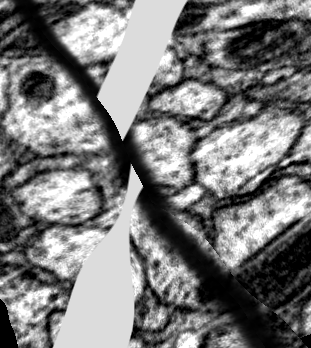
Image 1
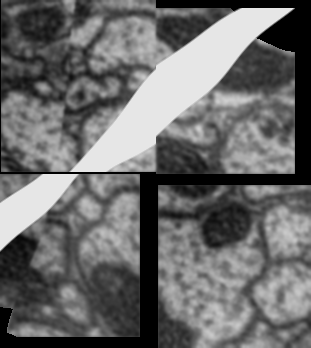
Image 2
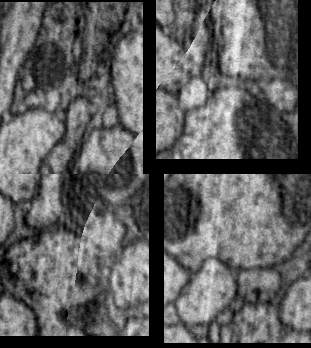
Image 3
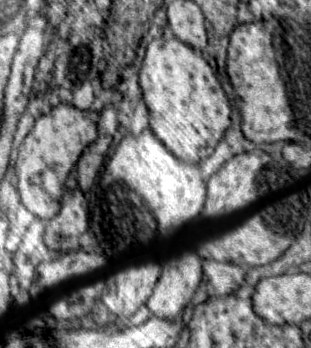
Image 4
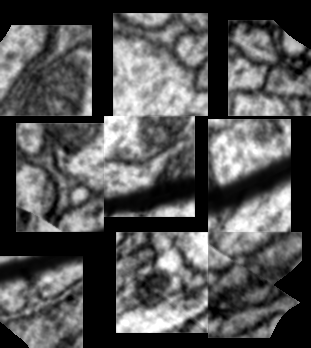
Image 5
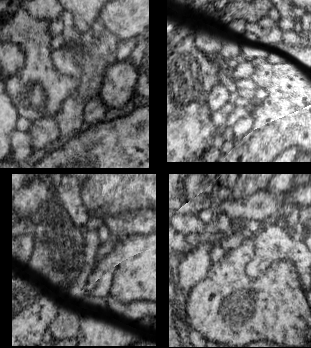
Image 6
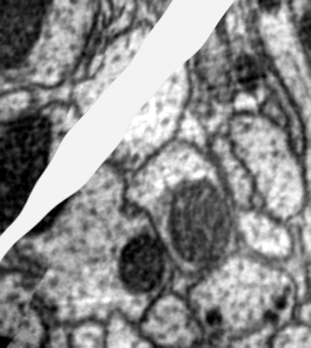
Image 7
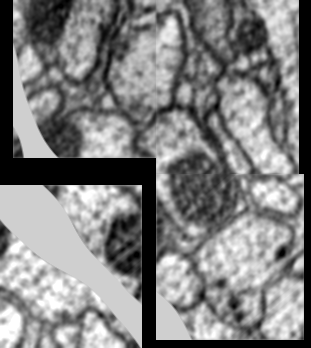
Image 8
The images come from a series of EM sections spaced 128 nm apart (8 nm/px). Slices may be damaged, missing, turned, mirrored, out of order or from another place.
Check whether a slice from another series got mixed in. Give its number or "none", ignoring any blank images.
6

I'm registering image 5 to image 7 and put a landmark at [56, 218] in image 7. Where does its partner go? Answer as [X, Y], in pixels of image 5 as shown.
[82, 102]

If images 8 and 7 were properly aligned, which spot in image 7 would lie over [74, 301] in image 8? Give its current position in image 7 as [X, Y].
[102, 306]

